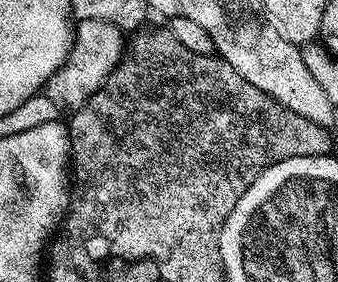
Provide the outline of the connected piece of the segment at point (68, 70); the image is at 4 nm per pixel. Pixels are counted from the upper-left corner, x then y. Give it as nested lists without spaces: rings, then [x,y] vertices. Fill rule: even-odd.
[[[82,19],[75,24],[72,47],[66,61],[44,82],[43,94],[61,112],[71,113],[78,110],[104,83],[109,73],[116,67],[124,53],[125,36],[120,28],[106,21]]]

